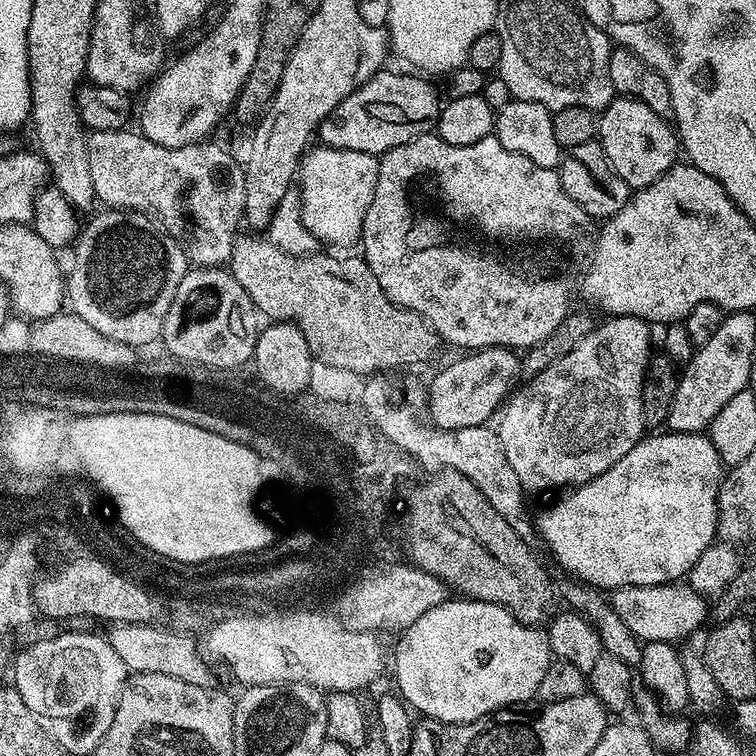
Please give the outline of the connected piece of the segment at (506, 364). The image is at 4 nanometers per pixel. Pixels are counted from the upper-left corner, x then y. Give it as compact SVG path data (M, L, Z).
M482 348L469 351L461 360L448 364L428 385L427 415L438 429L460 430L463 427L487 425L501 411L510 393L517 387L516 379L522 376L522 360L511 348Z

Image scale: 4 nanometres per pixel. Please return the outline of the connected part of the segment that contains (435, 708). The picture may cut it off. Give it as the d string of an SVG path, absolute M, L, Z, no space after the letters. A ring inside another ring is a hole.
M449 598L444 603L434 606L434 610L426 610L426 614L422 614L422 618L418 618L418 622L414 622L409 628L403 629L401 636L404 637L396 644L396 684L400 687L398 692L404 703L408 705L409 709L415 710L417 713L420 711L419 715L421 717L430 720L441 720L447 724L465 724L466 722L474 722L483 716L488 716L500 708L520 706L531 701L528 699L539 693L542 678L546 678L546 670L551 666L554 659L552 648L548 645L547 635L539 627L522 623L511 612L497 604L487 604L481 600L471 598L456 599L460 600Z

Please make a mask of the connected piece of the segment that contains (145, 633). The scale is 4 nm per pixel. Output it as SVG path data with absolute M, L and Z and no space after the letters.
M132 624L111 625L107 629L106 637L118 657L122 658L123 665L128 668L129 673L166 674L170 678L178 678L182 682L190 682L194 686L203 688L213 683L212 672L207 668L209 665L202 659L201 649L195 639L170 636L164 632L153 631L151 626Z

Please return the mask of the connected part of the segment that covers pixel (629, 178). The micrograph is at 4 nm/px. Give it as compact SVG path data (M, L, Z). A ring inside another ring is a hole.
M617 95L598 116L598 142L618 178L628 184L629 189L639 190L658 182L666 170L670 170L678 160L678 133L665 117L654 114L646 102L638 102L629 96Z

